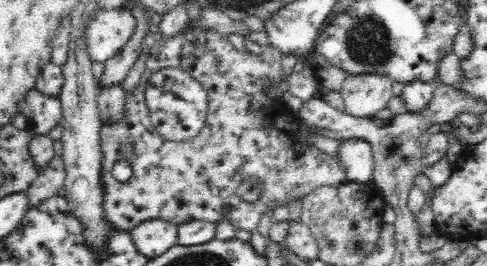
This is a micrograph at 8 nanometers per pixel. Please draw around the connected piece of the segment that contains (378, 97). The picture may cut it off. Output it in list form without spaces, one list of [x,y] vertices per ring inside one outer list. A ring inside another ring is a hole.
[[[348,74],[340,92],[345,113],[356,118],[386,114],[387,103],[393,95],[393,81],[379,74]]]

